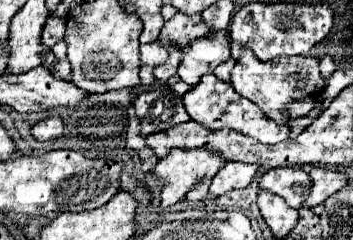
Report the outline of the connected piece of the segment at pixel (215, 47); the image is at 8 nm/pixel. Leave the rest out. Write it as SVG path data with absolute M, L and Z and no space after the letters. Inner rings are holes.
M210 30L206 38L196 38L182 50L182 60L178 74L186 84L196 86L204 74L214 72L214 68L230 60L230 40L228 30Z

